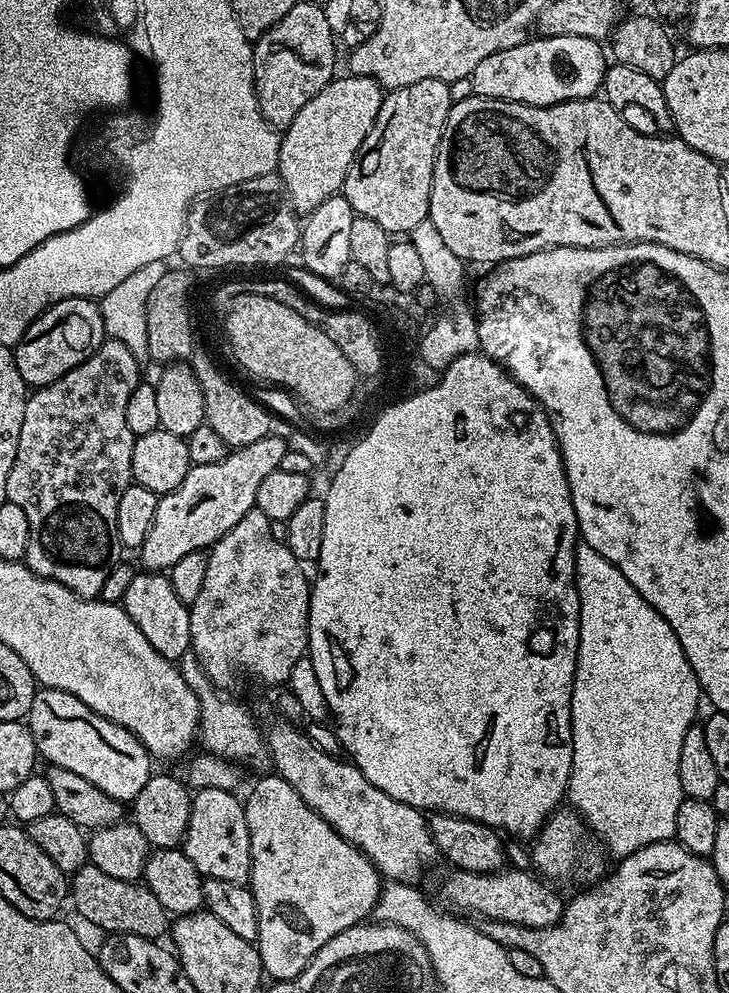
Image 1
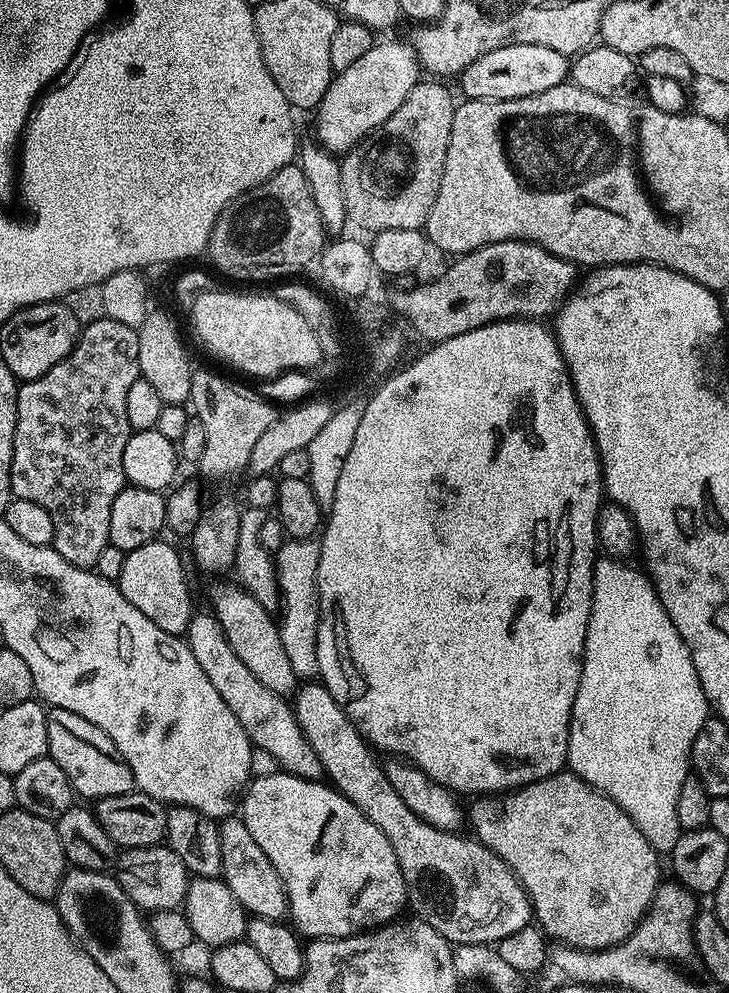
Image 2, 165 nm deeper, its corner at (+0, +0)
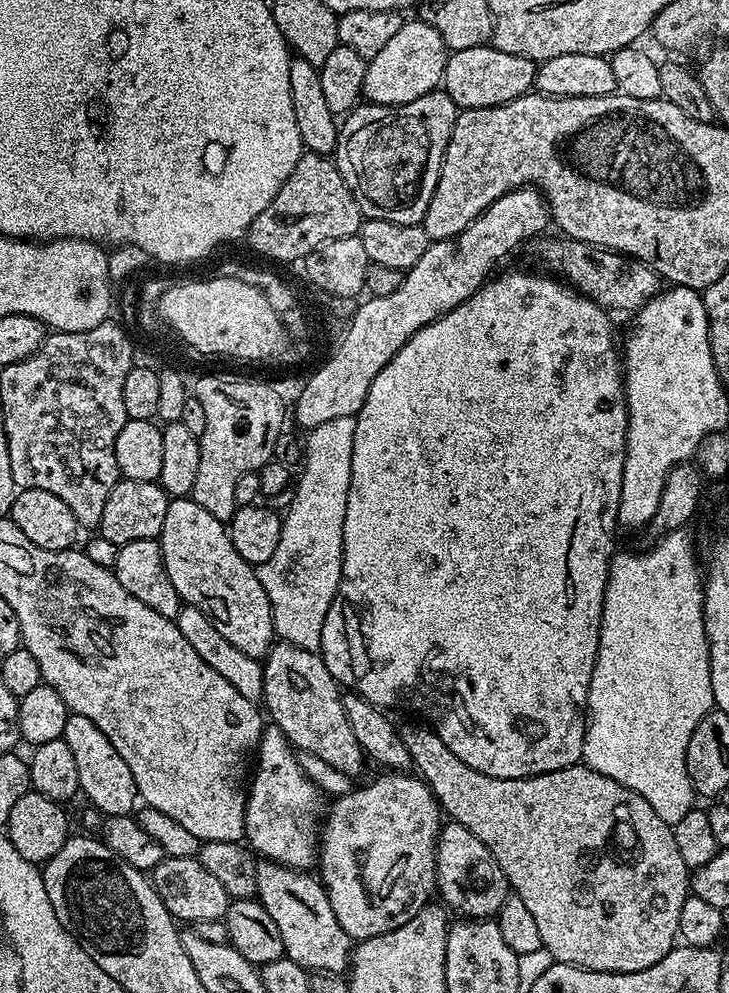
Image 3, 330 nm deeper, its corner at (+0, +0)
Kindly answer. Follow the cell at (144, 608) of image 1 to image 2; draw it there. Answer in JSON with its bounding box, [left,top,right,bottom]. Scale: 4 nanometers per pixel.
[118,538,194,637]

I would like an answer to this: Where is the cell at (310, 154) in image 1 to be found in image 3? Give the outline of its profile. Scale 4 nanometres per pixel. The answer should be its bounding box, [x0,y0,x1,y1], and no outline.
[363,19,449,104]

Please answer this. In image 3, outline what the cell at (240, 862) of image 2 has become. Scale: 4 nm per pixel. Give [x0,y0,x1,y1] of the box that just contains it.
[255,859,354,974]

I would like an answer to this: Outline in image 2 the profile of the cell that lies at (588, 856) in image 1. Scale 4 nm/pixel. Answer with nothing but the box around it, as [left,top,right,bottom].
[466,770,662,952]

